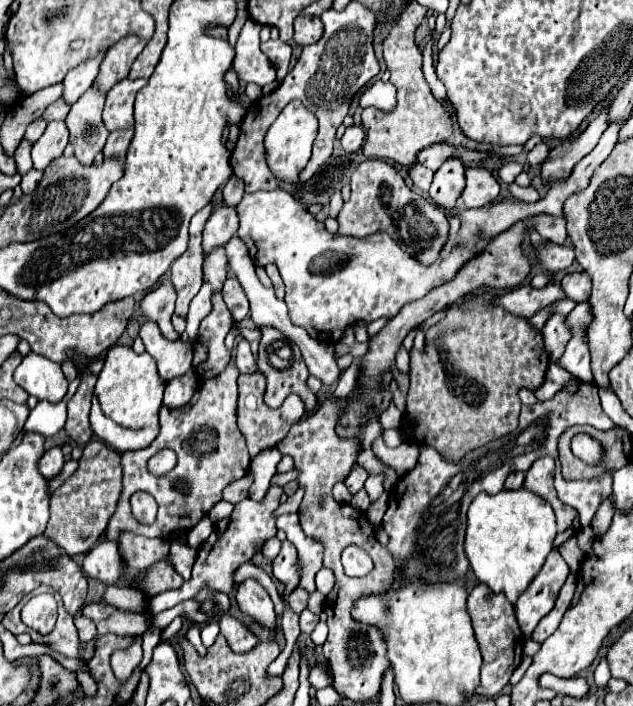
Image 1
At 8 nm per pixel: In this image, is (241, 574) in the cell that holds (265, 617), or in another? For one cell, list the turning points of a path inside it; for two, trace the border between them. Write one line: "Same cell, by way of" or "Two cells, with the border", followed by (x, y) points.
Two cells, with the border (237, 586), (246, 581), (246, 579), (255, 579), (266, 589), (268, 595), (272, 598), (277, 615)

